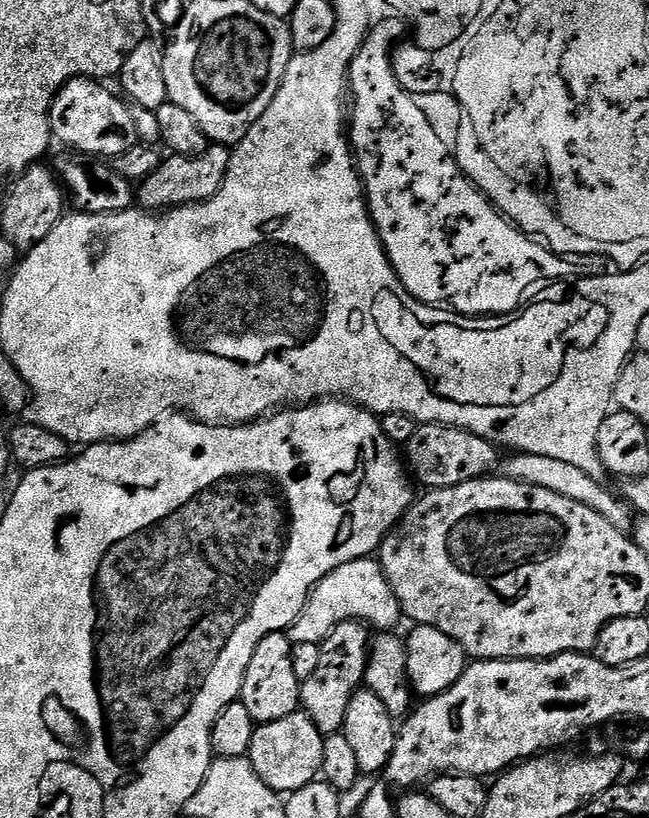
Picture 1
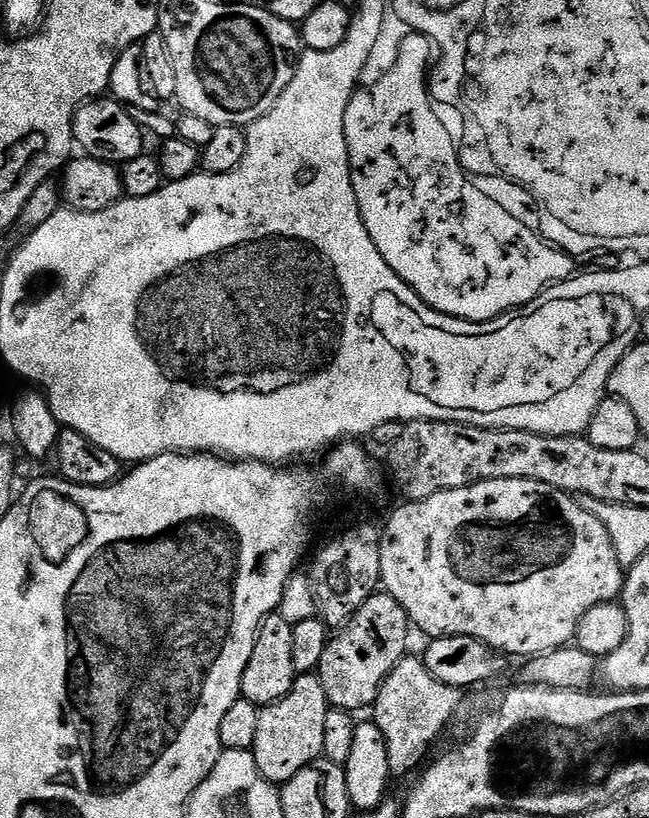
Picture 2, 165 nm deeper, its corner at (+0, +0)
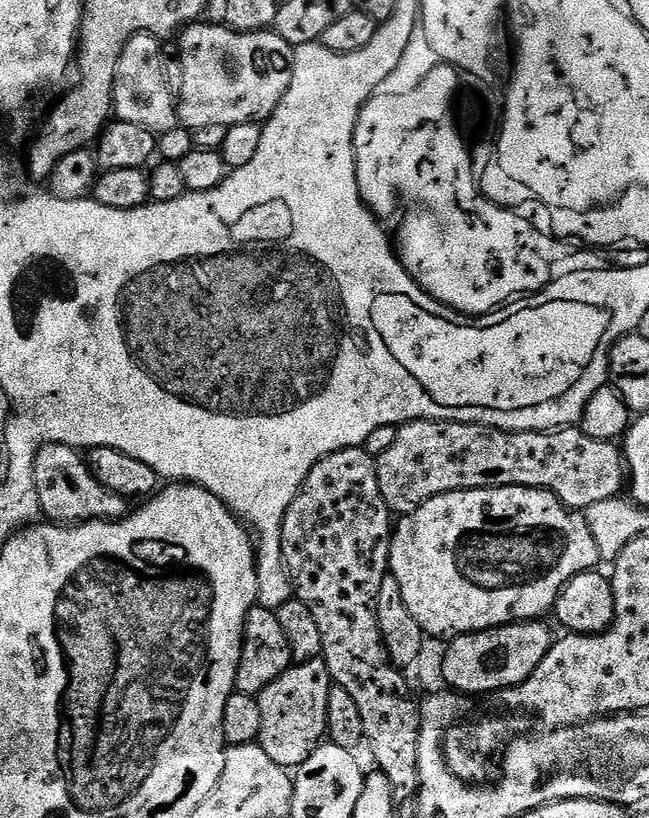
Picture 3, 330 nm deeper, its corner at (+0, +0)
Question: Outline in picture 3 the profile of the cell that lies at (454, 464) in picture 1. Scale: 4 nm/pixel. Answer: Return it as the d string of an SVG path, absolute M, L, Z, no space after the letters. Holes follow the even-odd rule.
M410 420L407 424L399 425L396 428L394 442L382 454L375 457L376 481L378 490L386 502L386 506L396 514L407 514L413 512L419 504L425 504L430 498L441 496L447 492L465 492L475 488L509 488L510 485L522 486L523 488L540 488L544 492L557 497L561 504L569 510L583 510L594 506L594 502L606 502L617 495L616 487L620 484L620 472L622 476L622 464L620 452L615 443L598 438L590 438L579 427L569 426L551 432L503 432L500 428L487 428L481 424L458 424L451 420Z

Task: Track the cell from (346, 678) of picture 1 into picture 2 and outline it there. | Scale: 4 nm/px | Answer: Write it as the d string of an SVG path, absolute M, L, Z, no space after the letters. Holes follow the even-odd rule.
M377 594L369 598L348 619L348 623L329 639L328 645L322 650L318 675L322 682L322 690L326 690L326 698L333 709L356 714L359 708L371 709L375 705L382 682L409 651L408 628L410 629L410 621L406 610L398 606L396 599L387 594Z

